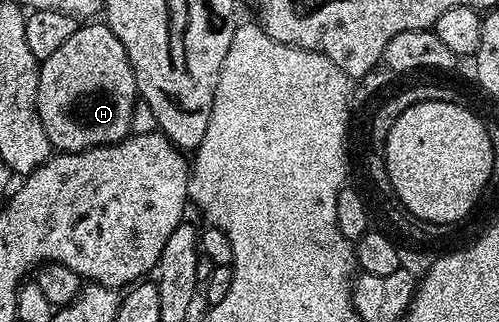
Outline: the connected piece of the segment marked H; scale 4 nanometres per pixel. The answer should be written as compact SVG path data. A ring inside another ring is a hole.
M89 21L78 26L77 31L40 64L37 112L39 121L43 121L50 148L58 152L86 151L128 139L134 130L133 110L136 107L139 107L139 96L131 61L127 61L127 53L119 37L115 37L104 22Z

